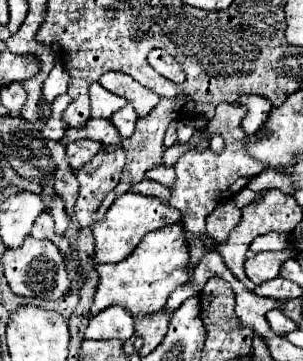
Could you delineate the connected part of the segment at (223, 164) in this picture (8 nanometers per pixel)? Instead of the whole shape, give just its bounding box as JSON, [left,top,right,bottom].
[169,104,267,234]

